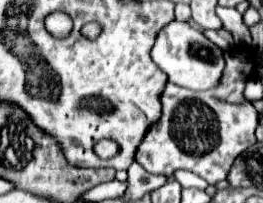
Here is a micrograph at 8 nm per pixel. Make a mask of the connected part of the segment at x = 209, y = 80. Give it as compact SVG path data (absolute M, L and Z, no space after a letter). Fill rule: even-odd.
M172 21L168 23L160 33L152 47L152 59L154 63L168 75L168 81L192 89L192 91L206 91L219 84L224 70L224 51L218 49L212 41L204 37L198 29L194 29L190 23ZM208 55L212 61L208 61Z

